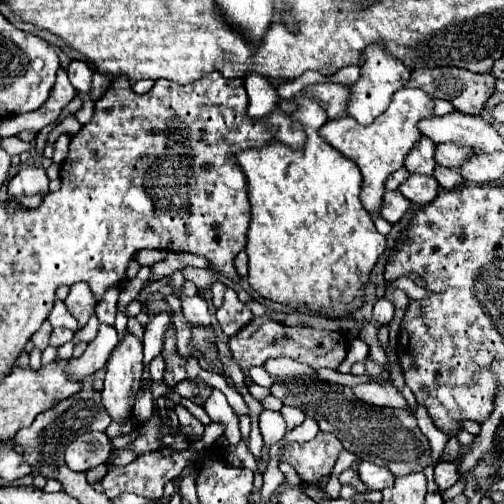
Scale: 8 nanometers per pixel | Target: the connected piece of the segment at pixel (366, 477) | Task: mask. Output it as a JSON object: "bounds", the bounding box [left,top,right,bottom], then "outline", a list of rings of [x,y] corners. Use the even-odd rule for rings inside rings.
{"bounds":[359,462,395,490],"outline":[[[361,462],[359,476],[363,484],[369,486],[371,490],[383,490],[383,488],[393,486],[395,481],[395,476],[389,470],[375,466],[373,462]]]}

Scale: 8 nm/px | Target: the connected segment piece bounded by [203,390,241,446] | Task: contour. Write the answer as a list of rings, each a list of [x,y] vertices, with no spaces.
[[[213,390],[211,396],[205,402],[205,412],[213,422],[223,422],[225,424],[225,438],[229,440],[231,446],[237,446],[241,442],[241,432],[239,432],[239,416],[233,412],[233,408],[227,404],[227,398],[221,390]]]

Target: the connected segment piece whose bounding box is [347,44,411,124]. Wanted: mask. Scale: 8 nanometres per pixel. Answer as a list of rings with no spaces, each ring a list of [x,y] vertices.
[[[373,44],[363,50],[361,62],[361,78],[349,86],[349,100],[347,100],[347,114],[355,118],[359,124],[371,124],[379,114],[383,114],[391,102],[391,96],[405,86],[411,72],[403,66],[403,62],[389,56],[379,45]]]

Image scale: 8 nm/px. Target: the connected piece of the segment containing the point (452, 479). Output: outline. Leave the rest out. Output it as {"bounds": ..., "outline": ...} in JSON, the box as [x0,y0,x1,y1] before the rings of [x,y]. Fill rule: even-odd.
{"bounds":[435,462,459,492],"outline":[[[439,462],[435,466],[435,482],[437,482],[437,486],[439,486],[441,492],[445,488],[451,488],[457,480],[459,480],[457,464],[453,464],[453,462]]]}

